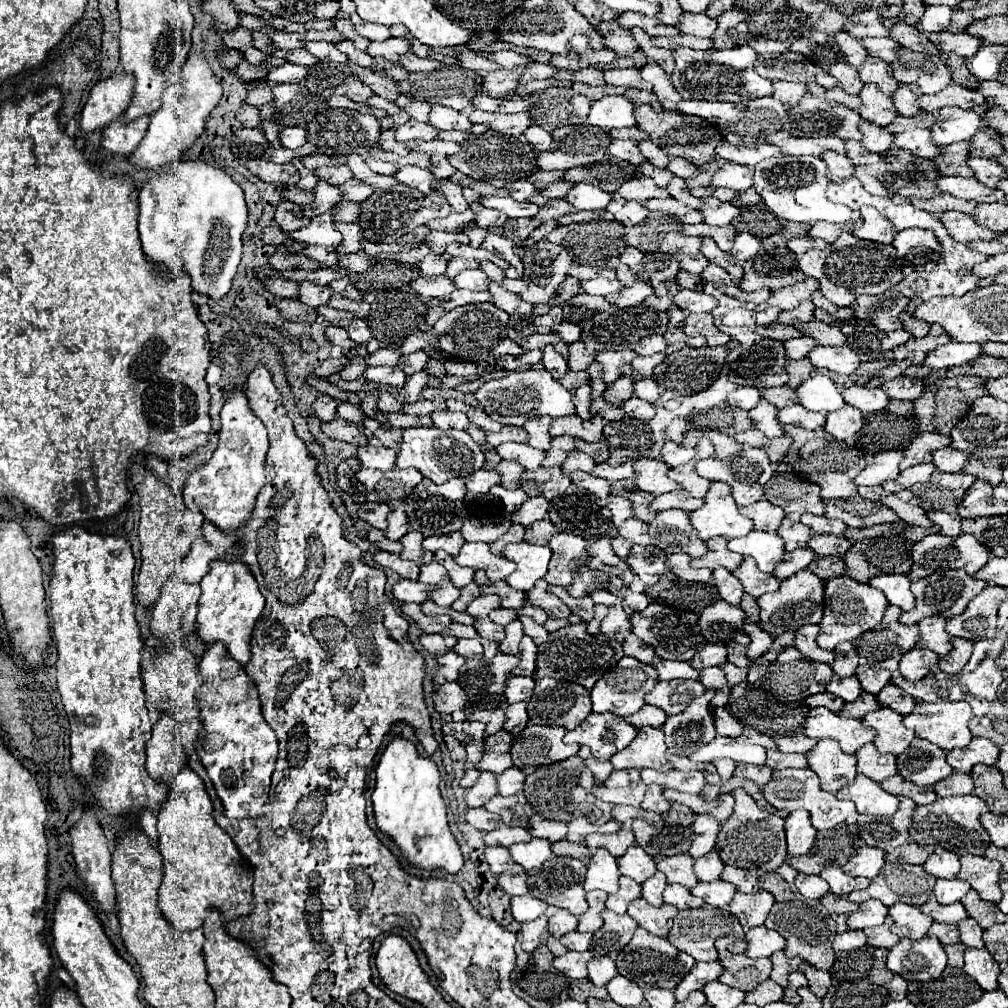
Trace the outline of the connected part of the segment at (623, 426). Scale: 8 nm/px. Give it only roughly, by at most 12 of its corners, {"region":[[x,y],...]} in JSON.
{"region":[[622,418],[606,424],[608,462],[620,466],[658,458],[666,436],[650,422]]}

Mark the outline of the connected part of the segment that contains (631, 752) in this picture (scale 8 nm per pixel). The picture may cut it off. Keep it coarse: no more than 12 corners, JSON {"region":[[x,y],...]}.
{"region":[[638,730],[638,740],[610,758],[616,770],[672,770],[664,730]]}

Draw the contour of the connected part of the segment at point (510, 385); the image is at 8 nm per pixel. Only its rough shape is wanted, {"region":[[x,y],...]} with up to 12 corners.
{"region":[[516,370],[474,394],[490,418],[522,426],[576,414],[550,372]]}

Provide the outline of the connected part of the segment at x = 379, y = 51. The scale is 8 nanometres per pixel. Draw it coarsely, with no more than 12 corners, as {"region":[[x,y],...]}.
{"region":[[406,38],[374,42],[372,56],[392,62],[410,52]]}

